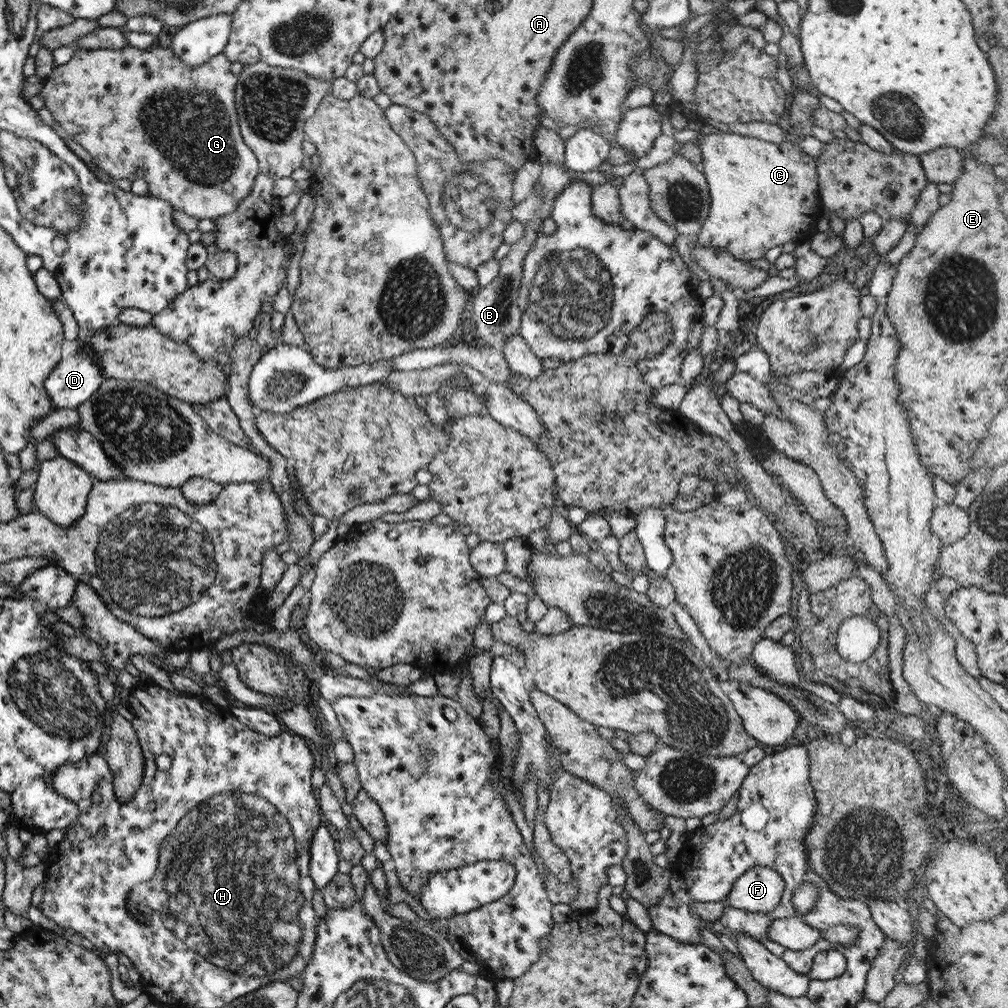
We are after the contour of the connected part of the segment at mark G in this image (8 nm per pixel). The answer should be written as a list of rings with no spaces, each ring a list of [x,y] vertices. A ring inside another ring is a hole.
[[[129,46],[118,49],[95,48],[95,50],[85,50],[78,48],[71,59],[63,65],[57,65],[49,76],[43,78],[42,87],[38,95],[43,98],[43,108],[47,108],[64,130],[65,136],[71,138],[87,151],[94,164],[103,170],[115,182],[120,178],[125,178],[133,182],[135,178],[141,177],[147,184],[147,193],[155,198],[160,198],[168,202],[174,210],[180,210],[191,216],[191,218],[211,218],[219,219],[223,215],[235,210],[237,203],[249,194],[252,182],[256,174],[260,172],[258,160],[251,152],[251,149],[242,141],[240,128],[237,122],[237,113],[234,105],[234,86],[237,77],[229,71],[230,61],[222,54],[217,54],[213,58],[205,61],[202,65],[188,67],[181,61],[173,58],[173,52],[168,47],[153,46],[147,49],[137,49]]]

